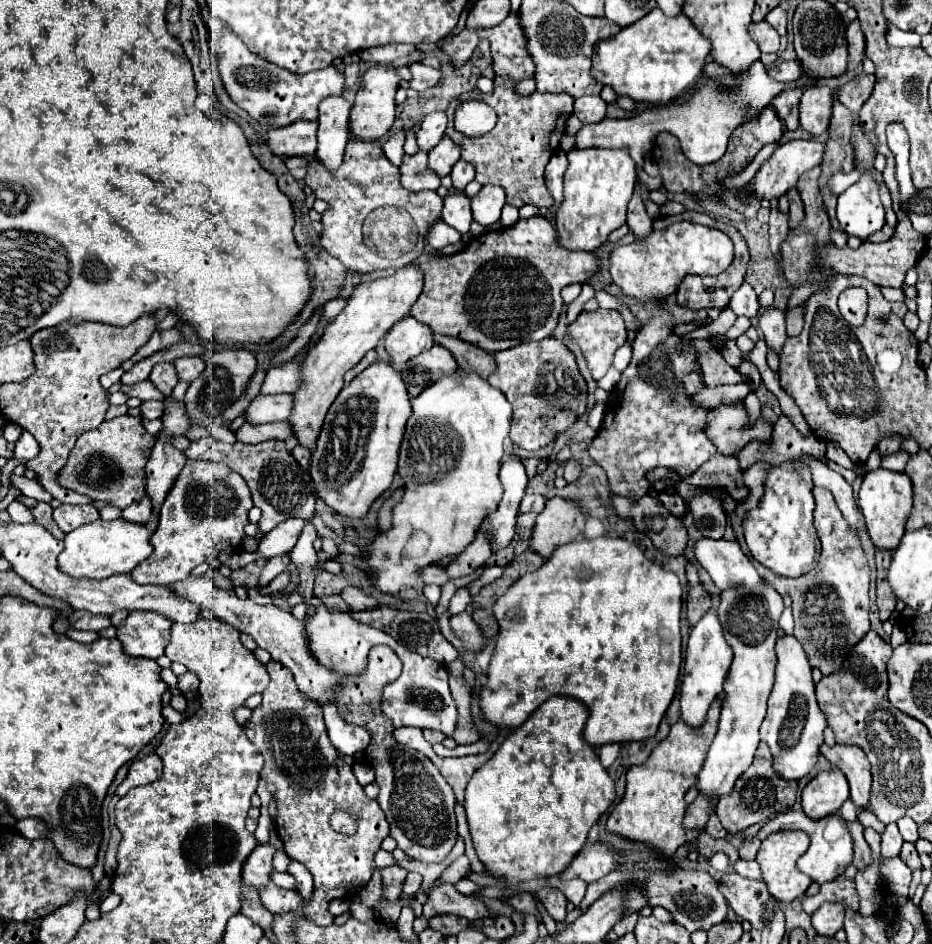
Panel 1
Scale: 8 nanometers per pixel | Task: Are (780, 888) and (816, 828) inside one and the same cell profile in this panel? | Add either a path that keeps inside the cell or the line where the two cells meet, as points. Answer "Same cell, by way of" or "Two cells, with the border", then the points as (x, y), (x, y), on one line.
Two cells, with the border (761, 842), (766, 840), (770, 833), (795, 830), (807, 833), (810, 838), (810, 844), (808, 850), (798, 859), (797, 866), (813, 882)

